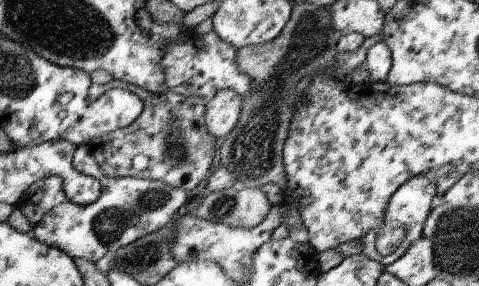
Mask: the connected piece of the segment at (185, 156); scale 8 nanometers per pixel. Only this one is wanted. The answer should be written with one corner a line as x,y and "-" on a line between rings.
112,78
102,85
92,82
88,90
88,100
93,103
114,88
136,94
143,108
142,113
129,126
108,132
89,142
89,150
104,175
111,178
153,179
186,192
208,178
216,138
206,125
204,114
207,111
207,101
203,97
184,97
173,91
156,95
118,78

